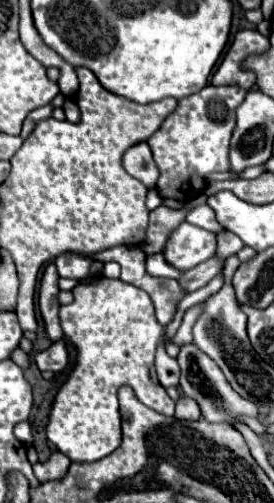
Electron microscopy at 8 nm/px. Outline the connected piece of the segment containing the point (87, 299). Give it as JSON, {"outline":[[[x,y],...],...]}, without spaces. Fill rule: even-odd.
{"outline":[[[97,276],[89,284],[79,284],[73,294],[75,300],[59,308],[59,318],[63,320],[65,340],[77,350],[77,362],[53,400],[47,438],[73,462],[95,462],[109,456],[121,444],[117,400],[121,386],[133,388],[145,406],[165,416],[173,416],[175,402],[167,396],[155,374],[155,348],[163,326],[153,316],[149,296],[145,298],[145,292],[123,280],[105,276]]]}

